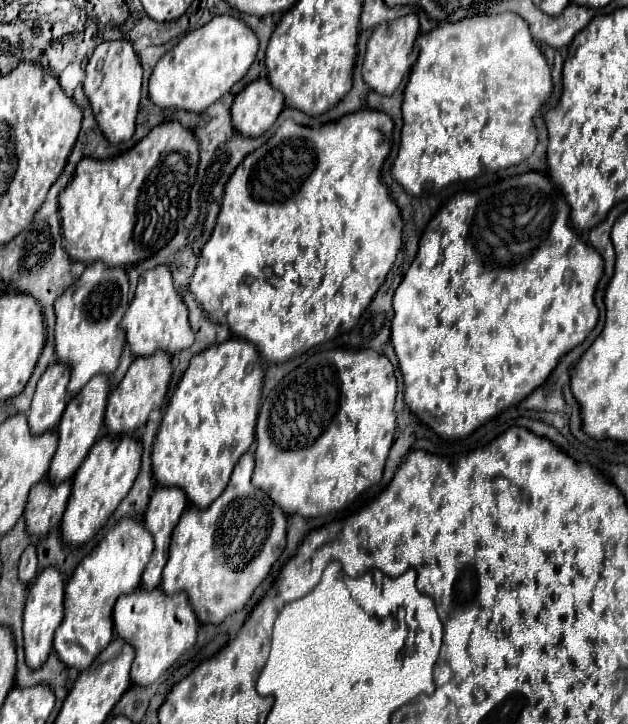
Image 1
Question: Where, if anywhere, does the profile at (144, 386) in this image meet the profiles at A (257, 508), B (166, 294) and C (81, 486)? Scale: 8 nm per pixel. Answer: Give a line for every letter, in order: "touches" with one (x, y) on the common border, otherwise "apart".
A: apart
B: touches (156, 352)
C: touches (118, 436)

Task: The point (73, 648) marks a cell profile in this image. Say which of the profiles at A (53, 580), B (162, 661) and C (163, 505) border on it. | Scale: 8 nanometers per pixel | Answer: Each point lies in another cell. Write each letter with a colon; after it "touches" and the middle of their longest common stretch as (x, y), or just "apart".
A: touches (63, 615)
B: touches (113, 608)
C: touches (151, 552)

